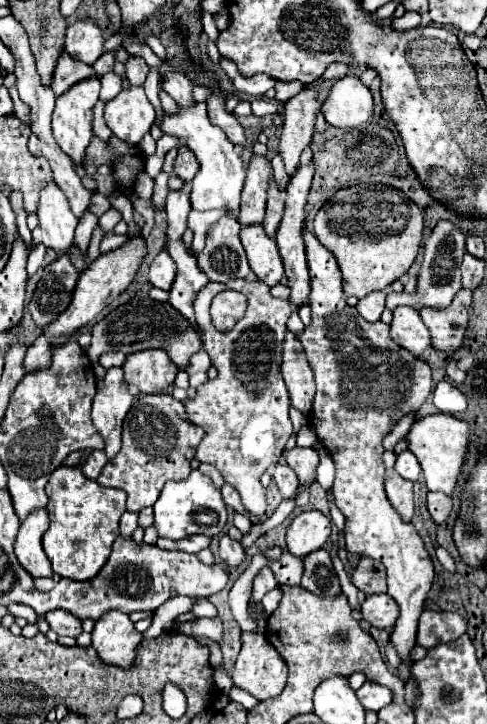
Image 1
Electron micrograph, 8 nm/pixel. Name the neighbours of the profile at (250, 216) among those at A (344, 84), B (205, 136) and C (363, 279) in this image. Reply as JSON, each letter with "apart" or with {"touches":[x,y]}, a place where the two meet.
{"A":"apart","B":{"touches":[241,191]},"C":"apart"}

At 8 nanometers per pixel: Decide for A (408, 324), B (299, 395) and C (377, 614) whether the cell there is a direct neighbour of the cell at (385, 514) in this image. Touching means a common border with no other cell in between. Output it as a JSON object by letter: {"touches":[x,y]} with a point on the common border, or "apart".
{"A":{"touches":[400,345]},"B":{"touches":[312,372]},"C":{"touches":[397,606]}}

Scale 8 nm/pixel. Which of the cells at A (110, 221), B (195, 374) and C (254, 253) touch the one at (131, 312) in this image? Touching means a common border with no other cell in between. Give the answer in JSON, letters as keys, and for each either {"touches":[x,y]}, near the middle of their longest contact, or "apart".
{"A":"apart","B":{"touches":[191,355]},"C":"apart"}

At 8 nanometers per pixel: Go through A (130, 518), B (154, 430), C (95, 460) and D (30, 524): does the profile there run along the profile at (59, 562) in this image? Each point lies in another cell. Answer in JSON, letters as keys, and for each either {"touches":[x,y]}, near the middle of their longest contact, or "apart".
{"A":{"touches":[119,522]},"B":{"touches":[116,488]},"C":{"touches":[85,475]},"D":{"touches":[42,540]}}

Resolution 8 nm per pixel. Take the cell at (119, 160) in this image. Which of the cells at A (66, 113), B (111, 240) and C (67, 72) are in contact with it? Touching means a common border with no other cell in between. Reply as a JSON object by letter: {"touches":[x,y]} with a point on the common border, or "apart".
{"A":{"touches":[87,148]},"B":"apart","C":"apart"}

